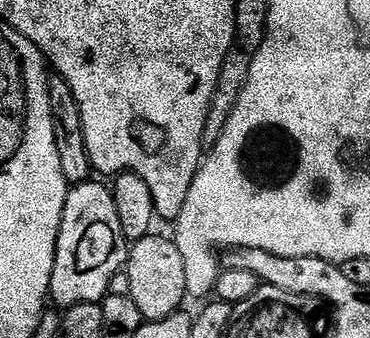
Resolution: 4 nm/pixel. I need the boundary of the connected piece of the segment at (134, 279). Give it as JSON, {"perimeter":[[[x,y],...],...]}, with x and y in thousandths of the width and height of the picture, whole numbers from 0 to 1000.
{"perimeter":[[[430,689],[365,710],[346,746],[341,817],[343,870],[357,876],[362,902],[389,929],[392,947],[419,950],[478,929],[503,888],[503,793],[492,784],[492,749],[481,749],[462,704],[441,707]]]}

